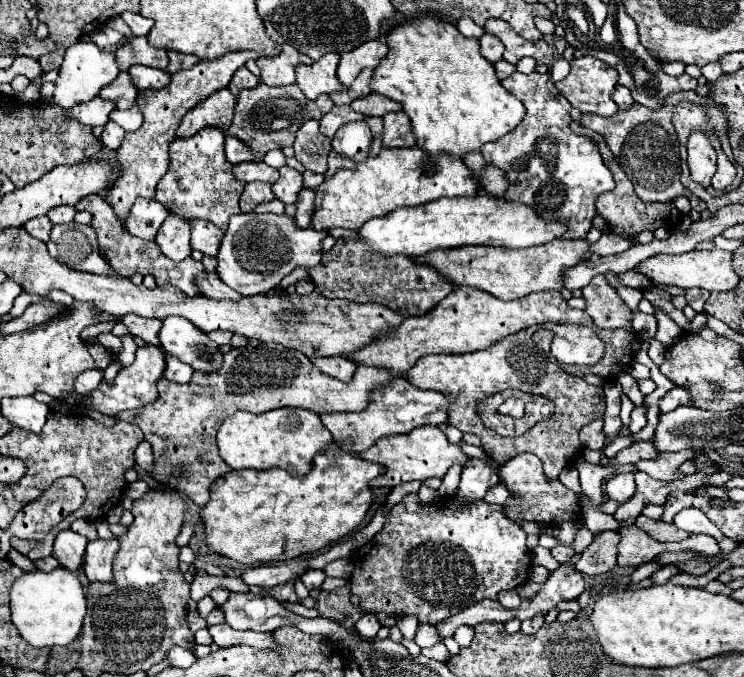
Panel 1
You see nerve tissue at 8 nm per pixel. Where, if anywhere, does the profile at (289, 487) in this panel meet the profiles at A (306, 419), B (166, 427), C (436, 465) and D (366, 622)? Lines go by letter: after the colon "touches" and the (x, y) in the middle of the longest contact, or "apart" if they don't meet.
A: touches (283, 468)
B: touches (212, 484)
C: touches (376, 476)
D: apart

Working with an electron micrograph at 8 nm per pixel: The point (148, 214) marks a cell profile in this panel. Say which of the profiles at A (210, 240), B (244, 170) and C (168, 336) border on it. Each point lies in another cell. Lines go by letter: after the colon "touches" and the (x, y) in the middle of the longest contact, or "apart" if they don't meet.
A: apart
B: apart
C: apart

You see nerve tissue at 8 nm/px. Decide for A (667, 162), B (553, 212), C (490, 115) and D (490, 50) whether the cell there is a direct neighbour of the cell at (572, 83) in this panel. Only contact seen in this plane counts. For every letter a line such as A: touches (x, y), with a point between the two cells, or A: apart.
A: touches (599, 114)
B: touches (563, 95)
C: apart
D: apart

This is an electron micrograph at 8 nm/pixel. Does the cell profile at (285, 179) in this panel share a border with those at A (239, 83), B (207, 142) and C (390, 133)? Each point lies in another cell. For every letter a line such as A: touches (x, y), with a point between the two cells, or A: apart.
A: apart
B: apart
C: apart

